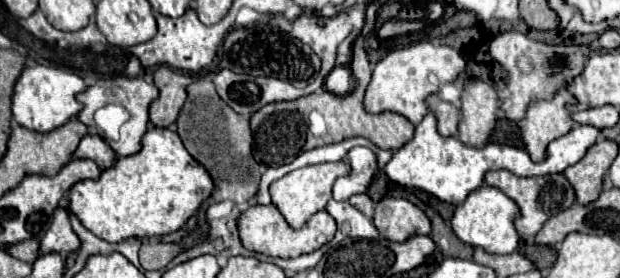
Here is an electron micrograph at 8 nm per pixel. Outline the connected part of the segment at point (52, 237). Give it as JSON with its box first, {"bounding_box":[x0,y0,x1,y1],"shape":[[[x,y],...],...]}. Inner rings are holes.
{"bounding_box":[41,208,81,252],"shape":[[[57,208],[53,214],[53,224],[47,230],[47,234],[41,240],[41,252],[73,252],[79,250],[81,240],[79,236],[73,232],[71,222],[69,222],[69,214],[63,208]]]}

